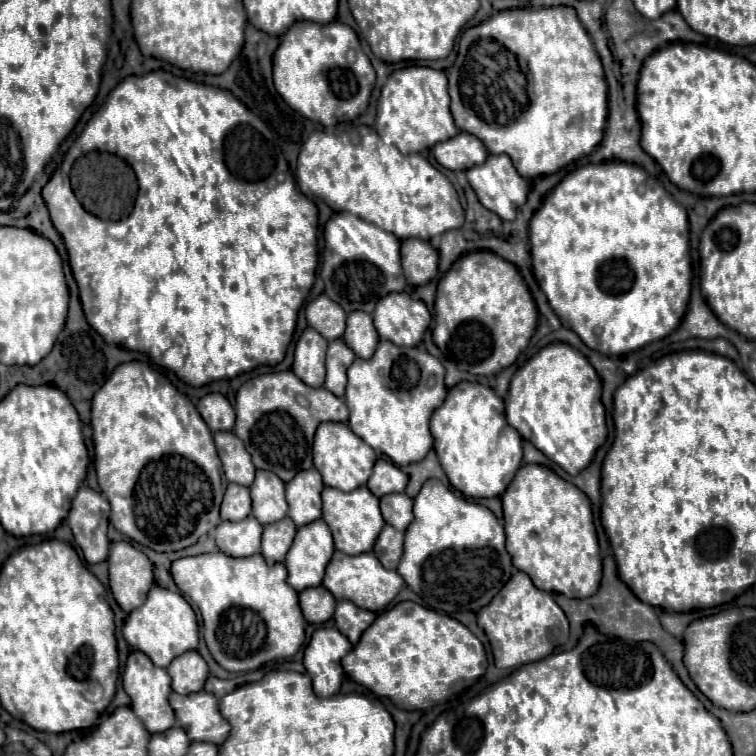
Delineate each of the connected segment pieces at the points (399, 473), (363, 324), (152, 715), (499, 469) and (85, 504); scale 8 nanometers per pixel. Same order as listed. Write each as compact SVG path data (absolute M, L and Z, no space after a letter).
M383 458L377 460L375 468L373 468L373 474L367 482L367 488L377 496L385 496L385 494L393 494L393 492L403 492L405 486L409 482L409 476L399 468L395 466L393 462L387 462Z
M365 312L347 314L347 330L343 340L355 352L357 358L369 360L375 354L375 348L379 344L379 336L375 332L371 314Z
M133 650L127 658L125 664L125 674L123 674L123 688L131 698L131 708L139 716L139 720L145 724L145 728L155 734L155 732L165 732L167 728L175 726L175 714L173 708L169 706L169 694L171 694L171 678L165 668L159 668L151 662L149 656L143 652Z
M459 382L431 416L435 452L451 482L467 498L501 496L523 462L523 440L505 422L505 404L489 388L477 382Z
M83 484L75 498L71 500L71 512L67 516L67 524L75 534L77 546L83 550L83 556L89 564L97 564L107 560L109 556L109 500Z

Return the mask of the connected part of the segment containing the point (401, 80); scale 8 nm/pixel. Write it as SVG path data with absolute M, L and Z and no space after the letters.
M409 66L393 72L385 82L377 102L375 130L385 142L397 146L401 154L427 152L437 142L457 136L459 128L455 126L449 110L445 72L427 66Z

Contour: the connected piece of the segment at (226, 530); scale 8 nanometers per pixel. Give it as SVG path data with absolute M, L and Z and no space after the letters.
M249 516L241 522L221 522L215 528L215 542L221 552L227 552L227 556L243 558L259 554L263 526L255 516Z

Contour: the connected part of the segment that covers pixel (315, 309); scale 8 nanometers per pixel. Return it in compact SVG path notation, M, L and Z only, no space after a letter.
M321 294L313 302L309 302L305 308L305 316L309 326L315 328L329 342L343 336L345 310L339 308L339 304L335 304L329 296Z

